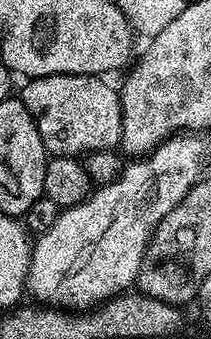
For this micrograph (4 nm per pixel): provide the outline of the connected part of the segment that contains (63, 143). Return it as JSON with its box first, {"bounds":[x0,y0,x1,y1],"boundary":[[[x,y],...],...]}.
{"bounds":[21,74,121,158],"boundary":[[[54,74],[44,78],[33,78],[21,91],[25,108],[33,116],[37,124],[37,132],[41,136],[48,155],[60,158],[86,156],[95,150],[113,150],[121,143],[121,100],[119,90],[111,87],[106,77],[93,74]]]}

